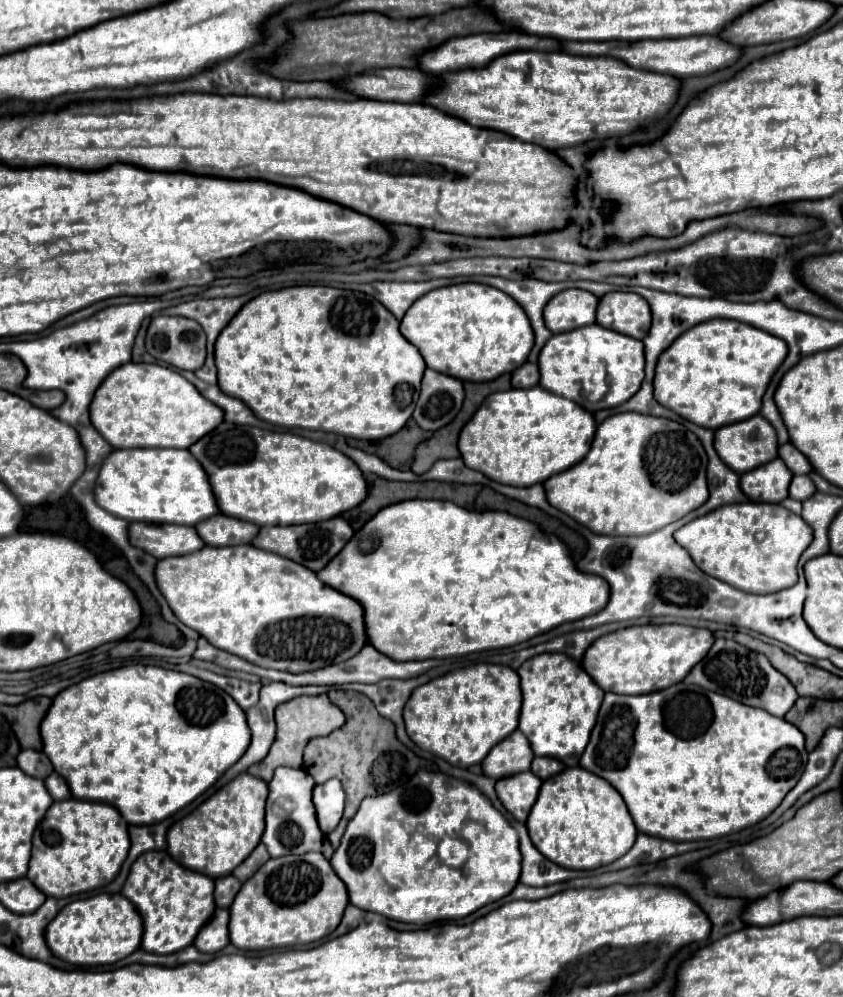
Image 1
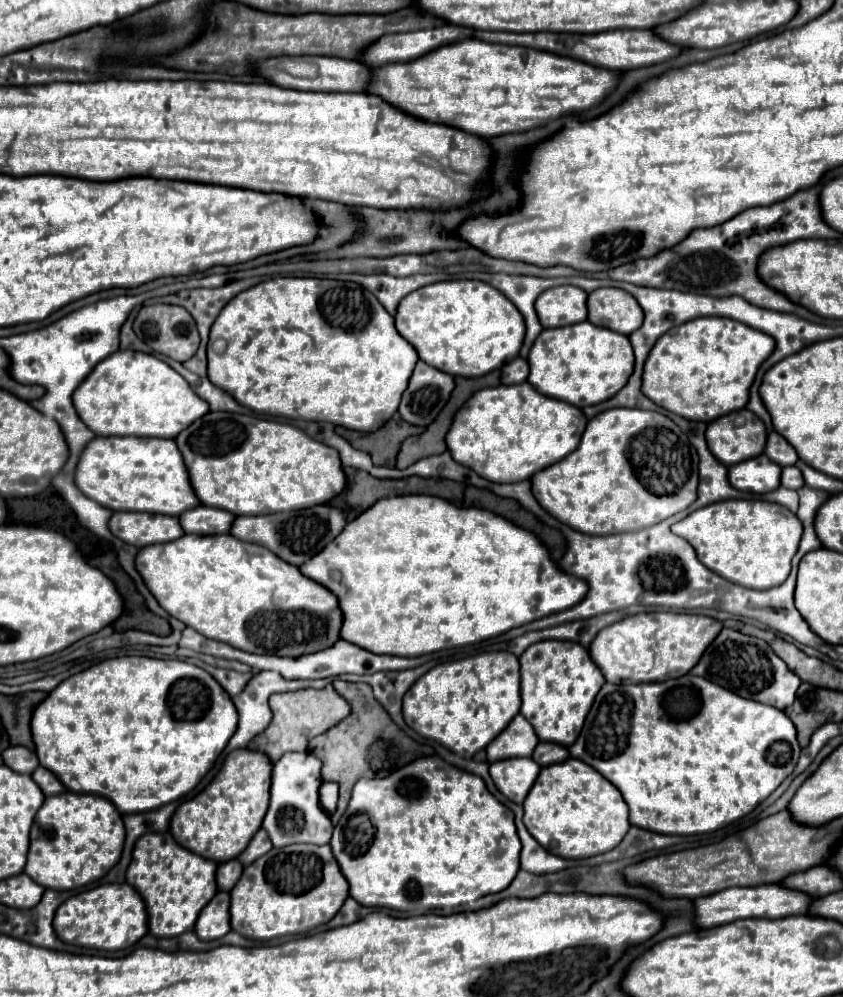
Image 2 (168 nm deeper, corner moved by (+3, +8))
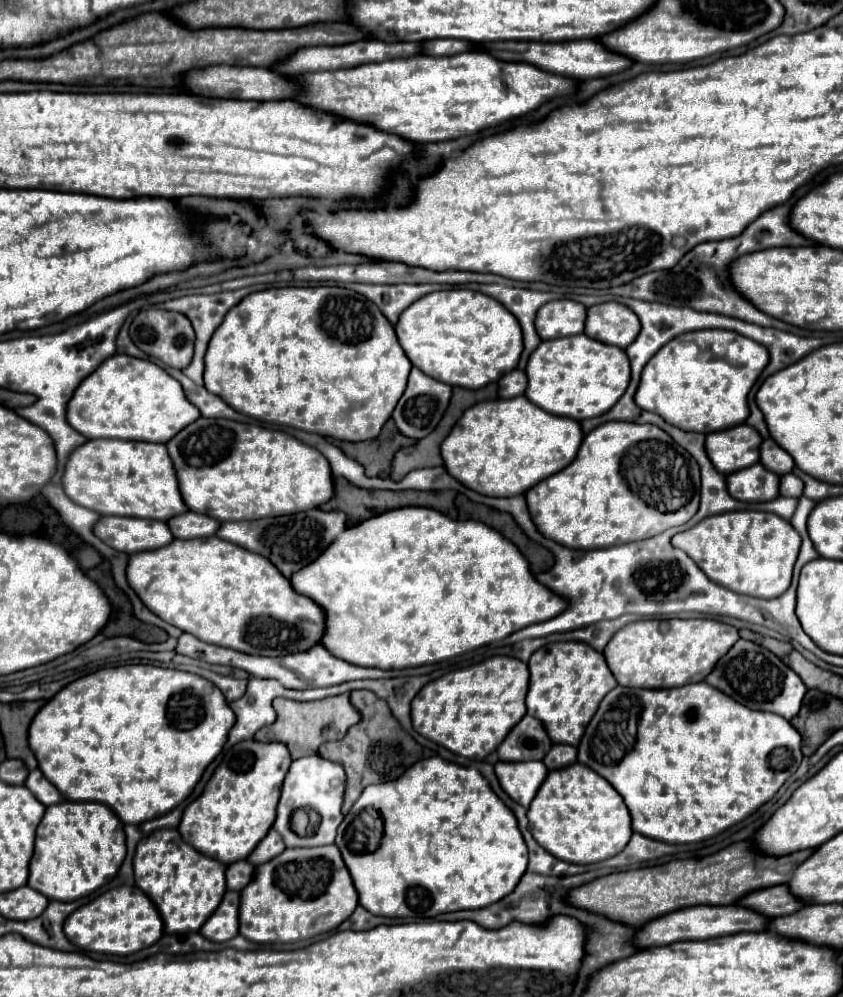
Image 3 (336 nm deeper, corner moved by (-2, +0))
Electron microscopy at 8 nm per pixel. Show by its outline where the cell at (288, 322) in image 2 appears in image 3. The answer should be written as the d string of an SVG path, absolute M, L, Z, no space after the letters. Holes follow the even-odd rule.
M267 288L233 306L215 330L205 354L205 388L259 422L361 442L379 436L405 392L411 368L393 326L365 296L347 288Z

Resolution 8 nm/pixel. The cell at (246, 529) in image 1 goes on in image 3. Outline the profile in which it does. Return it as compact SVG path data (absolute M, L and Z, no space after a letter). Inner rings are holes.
M191 510L171 518L167 524L169 524L173 536L183 538L183 540L187 540L187 538L209 538L209 536L217 534L215 530L219 530L219 526L221 526L221 522L217 522L215 518L205 516L205 514L197 514Z

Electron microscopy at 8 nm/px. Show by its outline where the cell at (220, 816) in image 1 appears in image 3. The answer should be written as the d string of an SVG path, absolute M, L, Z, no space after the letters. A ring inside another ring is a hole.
M249 740L233 746L217 766L203 794L185 808L177 828L183 840L225 866L245 860L275 822L275 808L289 764L289 750L279 742L261 744Z

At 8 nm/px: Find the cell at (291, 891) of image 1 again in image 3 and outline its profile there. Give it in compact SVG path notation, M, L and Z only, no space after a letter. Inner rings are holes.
M335 844L319 848L287 848L277 858L255 868L255 876L241 890L239 934L255 944L291 944L335 930L357 908L357 890Z

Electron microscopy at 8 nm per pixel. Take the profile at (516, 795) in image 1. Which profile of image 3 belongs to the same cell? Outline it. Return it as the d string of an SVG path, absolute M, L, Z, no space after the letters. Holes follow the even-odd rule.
M497 762L495 774L507 796L527 808L545 780L547 768L543 762Z

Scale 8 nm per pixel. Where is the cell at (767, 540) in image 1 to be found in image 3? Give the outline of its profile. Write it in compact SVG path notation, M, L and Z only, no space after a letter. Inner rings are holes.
M739 510L709 516L693 528L675 534L671 538L671 544L685 550L709 576L709 580L737 594L755 598L775 598L781 596L791 584L801 536L797 534L797 530L793 530L793 526L789 526L787 520L777 514Z

